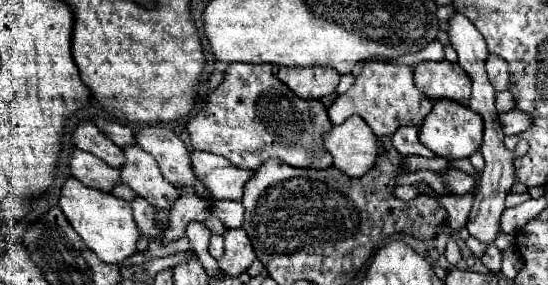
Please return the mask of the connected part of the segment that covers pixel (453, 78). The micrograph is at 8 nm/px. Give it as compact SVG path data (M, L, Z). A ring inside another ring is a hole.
M447 59L443 61L421 61L413 67L415 85L429 99L453 99L461 105L469 105L471 79L457 65Z

